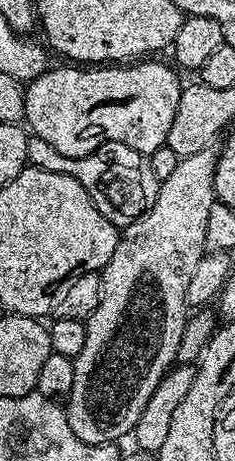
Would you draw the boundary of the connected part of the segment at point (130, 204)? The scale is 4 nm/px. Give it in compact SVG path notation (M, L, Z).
M30 137L27 141L28 166L47 169L47 173L63 173L75 177L75 181L79 181L79 185L87 189L91 201L95 201L99 213L103 213L103 217L107 217L107 221L114 223L118 229L123 229L128 223L135 222L140 215L147 213L151 205L155 205L161 180L155 177L148 158L127 145L106 143L103 154L105 159L101 153L84 155L76 159L59 153L42 139Z

